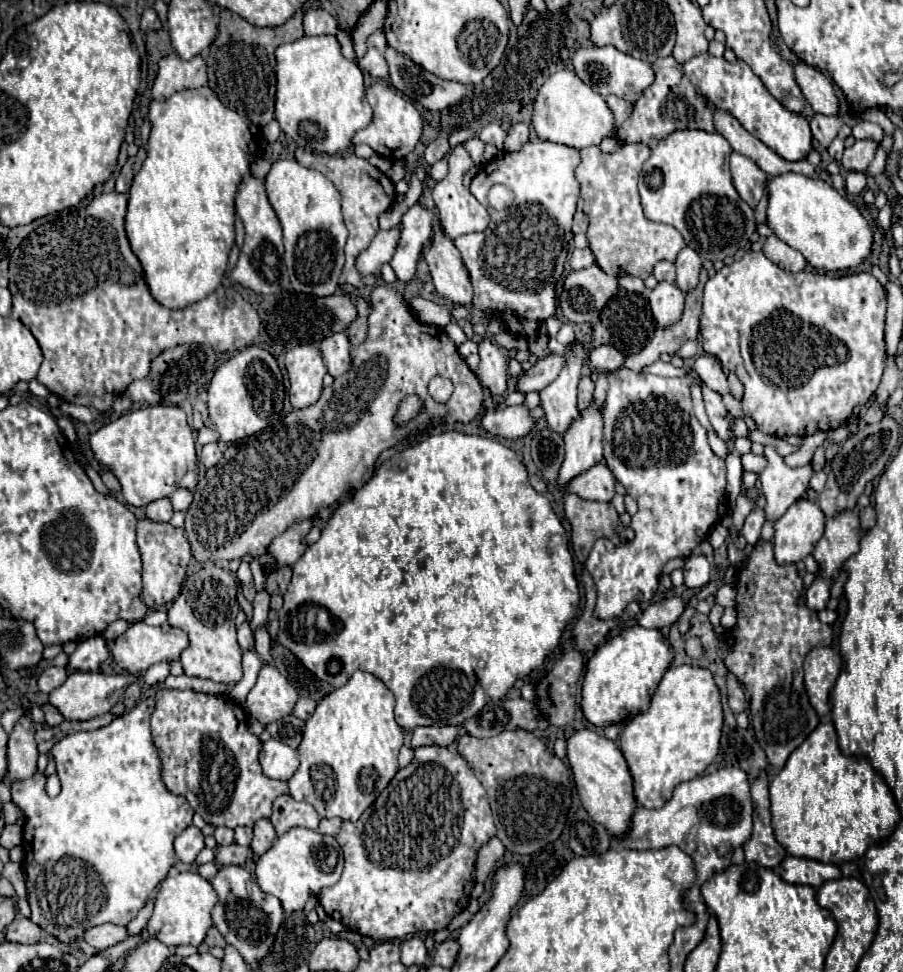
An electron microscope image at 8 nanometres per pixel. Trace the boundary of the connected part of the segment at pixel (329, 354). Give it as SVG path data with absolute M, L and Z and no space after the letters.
M343 332L325 338L321 342L321 354L333 378L339 378L351 368L351 344Z

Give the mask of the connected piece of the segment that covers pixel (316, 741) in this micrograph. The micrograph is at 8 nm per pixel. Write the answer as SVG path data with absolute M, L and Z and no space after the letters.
M357 670L349 682L327 694L305 722L303 742L297 748L299 770L287 780L295 800L311 802L319 818L343 818L357 822L363 810L399 770L397 754L403 746L403 730L393 718L395 698L375 676Z

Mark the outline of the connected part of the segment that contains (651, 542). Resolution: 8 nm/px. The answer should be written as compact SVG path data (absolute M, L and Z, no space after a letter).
M627 368L609 372L607 406L603 414L603 458L607 468L625 486L639 506L639 512L631 520L635 540L625 546L613 546L601 538L595 542L585 568L591 572L597 586L595 616L601 620L619 618L631 602L647 606L657 592L659 574L669 558L687 558L703 540L707 540L711 526L717 524L729 510L725 494L725 462L717 458L707 442L707 430L699 424L693 402L691 386L695 384L691 374L681 378L663 378L655 374L637 374Z

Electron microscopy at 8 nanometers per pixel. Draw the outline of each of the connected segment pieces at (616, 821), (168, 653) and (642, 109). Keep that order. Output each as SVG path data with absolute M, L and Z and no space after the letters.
M577 730L567 740L567 758L583 808L595 818L595 822L605 826L611 836L623 834L627 822L631 822L631 814L637 810L637 802L633 794L633 778L619 746L605 736L597 736L593 730Z
M143 620L141 622L135 622L127 628L127 632L123 636L119 636L115 642L113 642L113 648L111 648L111 654L117 662L119 668L131 672L131 674L137 674L137 672L145 672L149 666L157 664L157 662L171 662L171 660L177 660L179 654L189 646L189 638L183 630L179 628L171 628L171 626L165 626L165 628L155 628L155 626L147 626Z
M673 56L655 60L653 72L655 82L641 94L631 116L617 130L621 142L643 142L649 148L655 148L659 138L665 138L675 130L715 130L715 124L711 122L711 106L707 106L709 100L689 82L683 74L683 66Z

